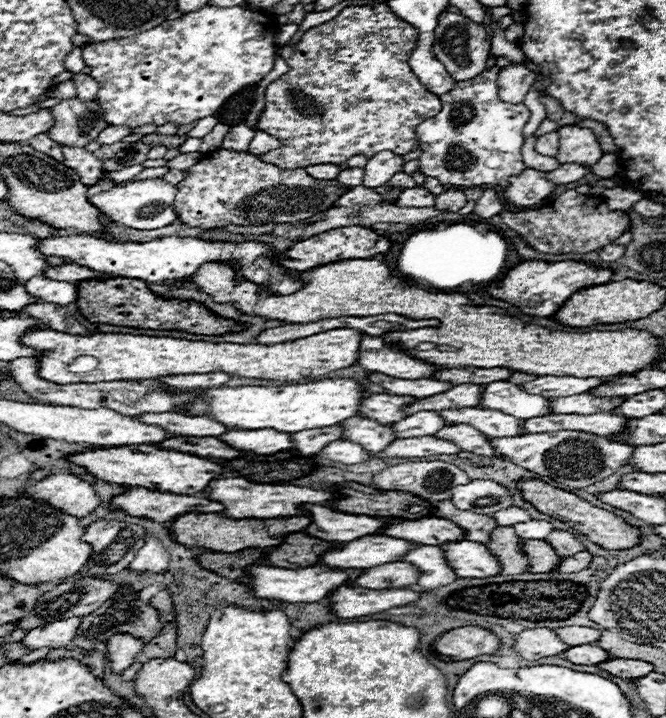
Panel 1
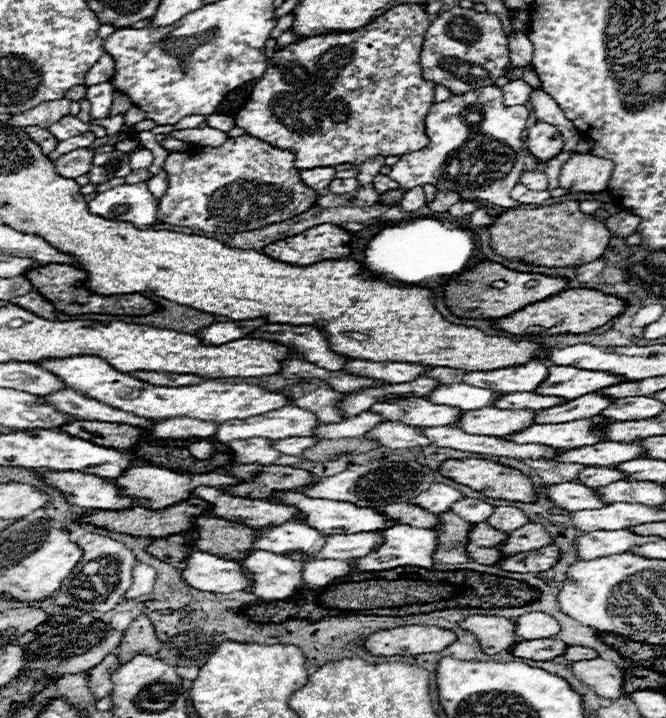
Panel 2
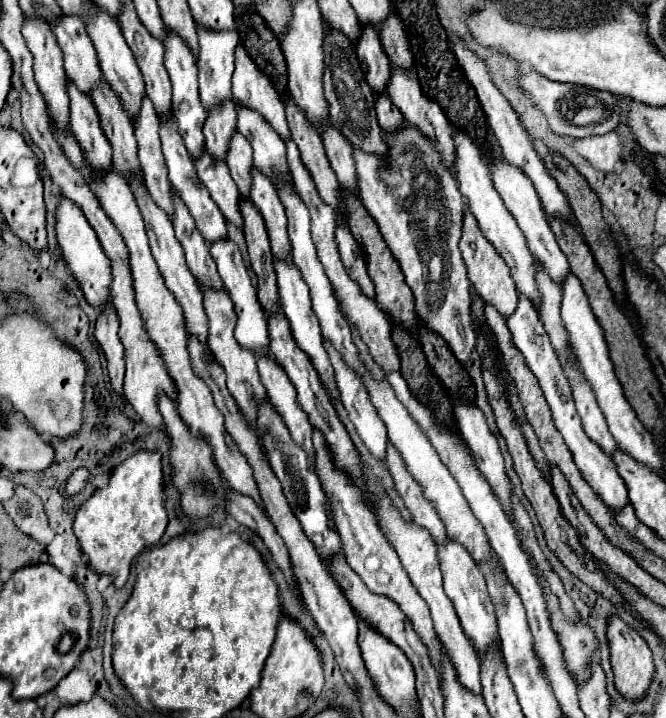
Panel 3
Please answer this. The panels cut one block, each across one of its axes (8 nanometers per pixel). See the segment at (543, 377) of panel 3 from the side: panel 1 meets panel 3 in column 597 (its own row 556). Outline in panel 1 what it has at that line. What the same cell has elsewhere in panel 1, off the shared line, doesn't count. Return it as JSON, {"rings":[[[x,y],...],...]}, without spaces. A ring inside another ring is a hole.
{"rings":[[[460,540],[440,546],[446,562],[452,566],[458,578],[486,578],[500,574],[498,560],[490,554],[484,544],[472,540]]]}

